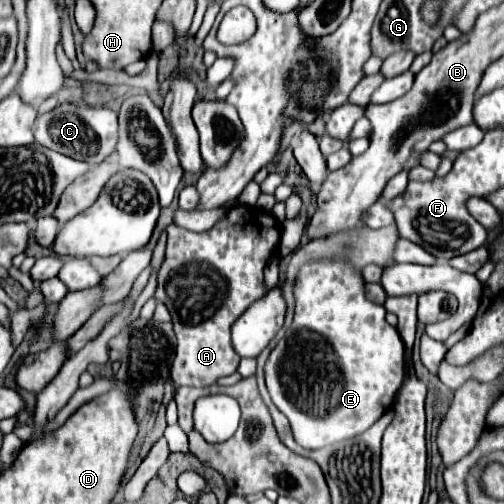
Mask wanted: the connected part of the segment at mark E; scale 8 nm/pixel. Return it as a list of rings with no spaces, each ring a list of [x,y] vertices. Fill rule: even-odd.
[[[313,261],[301,267],[295,283],[295,319],[271,351],[265,381],[277,409],[289,419],[295,441],[305,449],[321,449],[367,431],[391,405],[405,379],[405,345],[385,321],[385,307],[367,301],[363,277],[349,261]]]

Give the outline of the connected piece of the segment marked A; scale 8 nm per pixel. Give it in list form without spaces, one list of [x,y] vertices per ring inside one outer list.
[[[235,205],[227,211],[223,219],[219,219],[209,231],[193,233],[179,225],[167,227],[167,253],[165,261],[157,273],[157,291],[155,299],[165,303],[173,317],[173,331],[177,337],[177,353],[171,367],[171,377],[175,387],[191,385],[191,387],[207,387],[213,385],[219,377],[231,375],[237,371],[239,355],[231,343],[231,325],[241,317],[241,313],[259,297],[267,293],[263,287],[263,269],[267,259],[271,259],[279,247],[281,231],[277,219],[259,209],[247,205]]]

